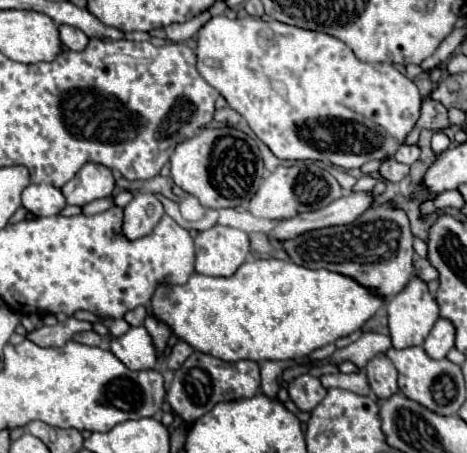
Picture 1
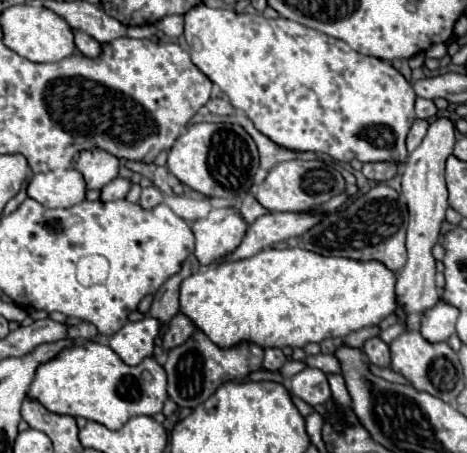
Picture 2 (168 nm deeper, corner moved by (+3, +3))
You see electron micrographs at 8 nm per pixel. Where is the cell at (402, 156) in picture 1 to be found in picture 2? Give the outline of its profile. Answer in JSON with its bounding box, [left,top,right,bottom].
[407,120,429,152]

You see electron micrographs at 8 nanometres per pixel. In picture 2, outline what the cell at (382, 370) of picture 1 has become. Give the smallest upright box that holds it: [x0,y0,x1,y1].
[363,338,391,366]

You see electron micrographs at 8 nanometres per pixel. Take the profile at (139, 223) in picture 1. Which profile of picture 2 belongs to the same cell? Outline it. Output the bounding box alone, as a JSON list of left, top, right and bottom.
[139,186,163,208]

